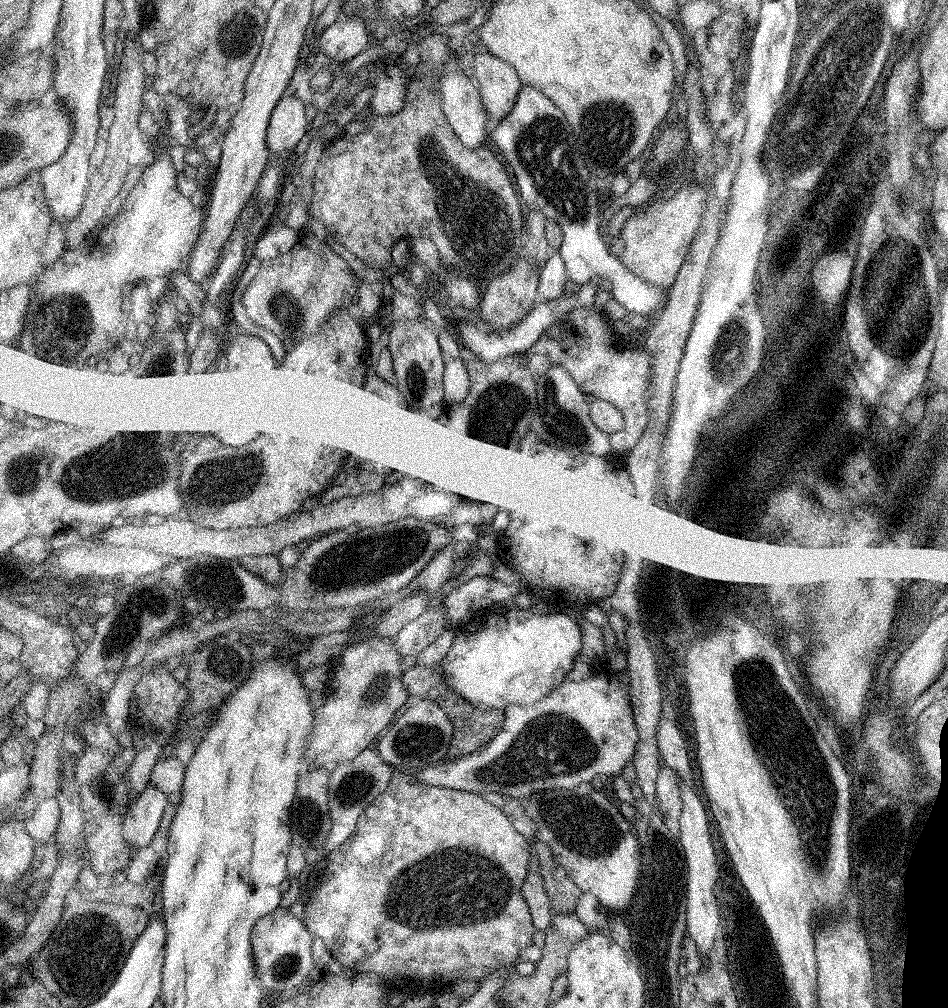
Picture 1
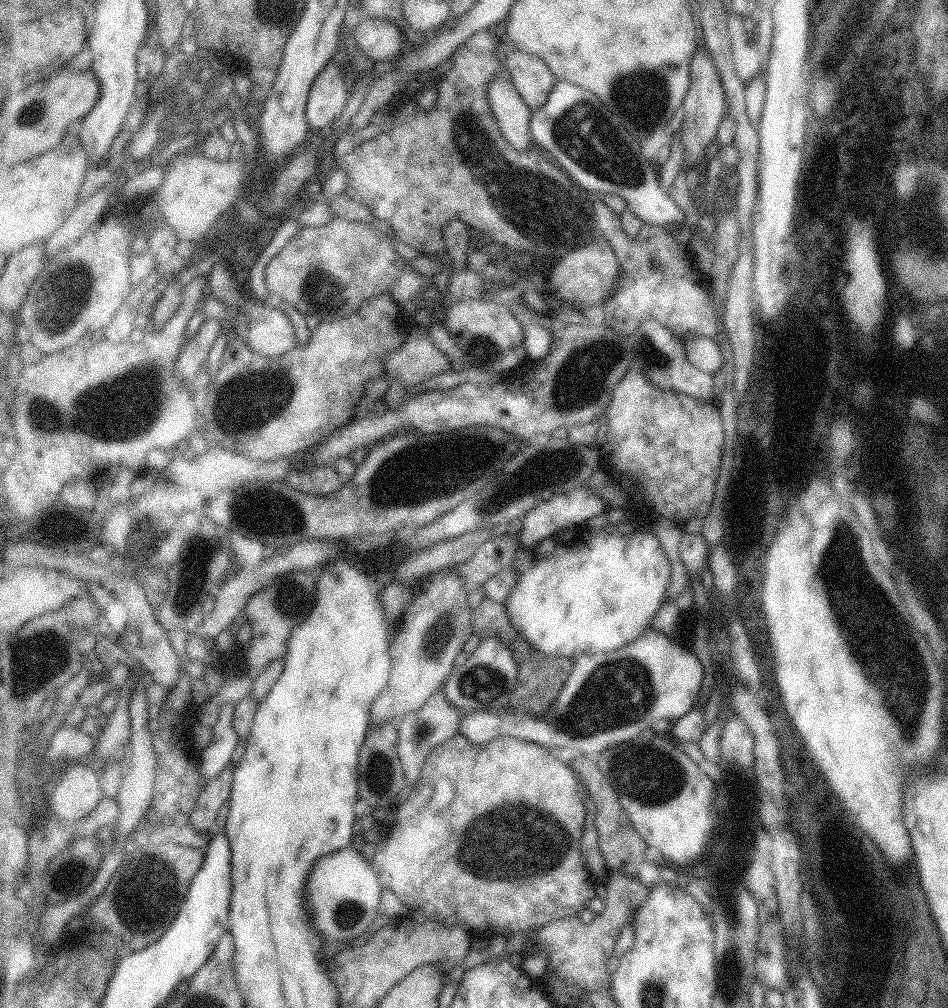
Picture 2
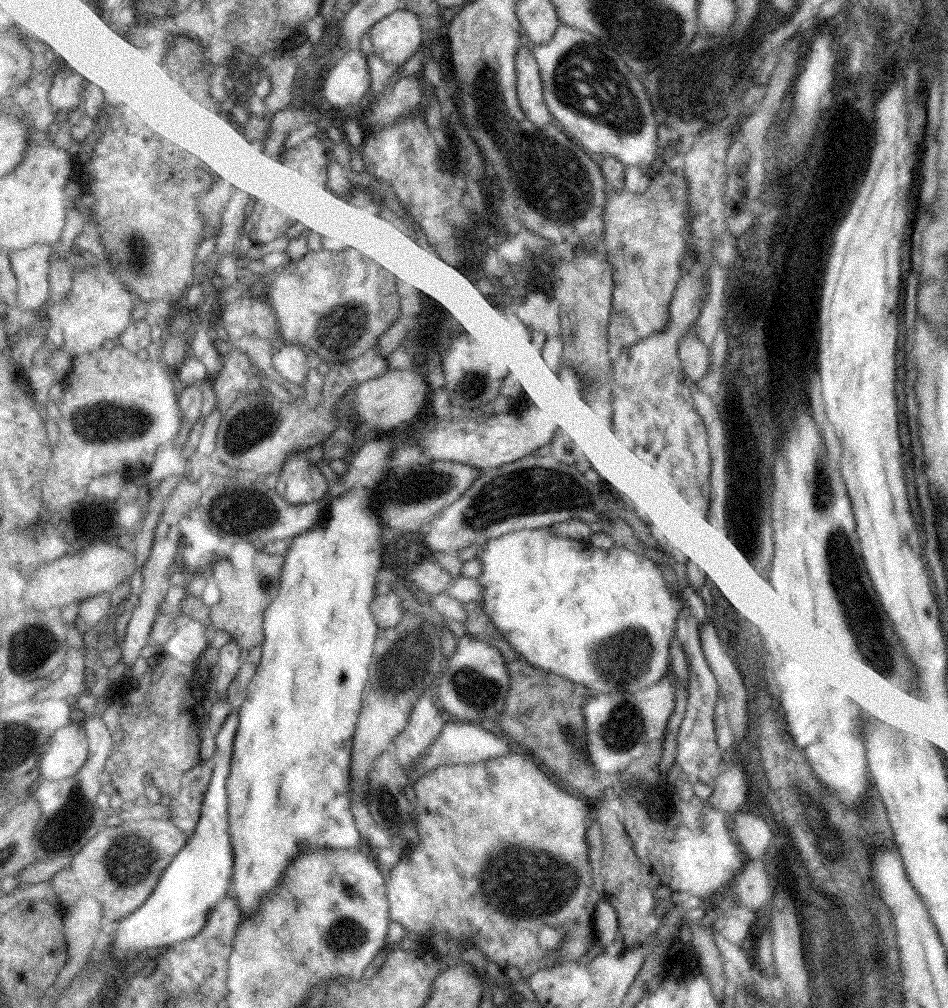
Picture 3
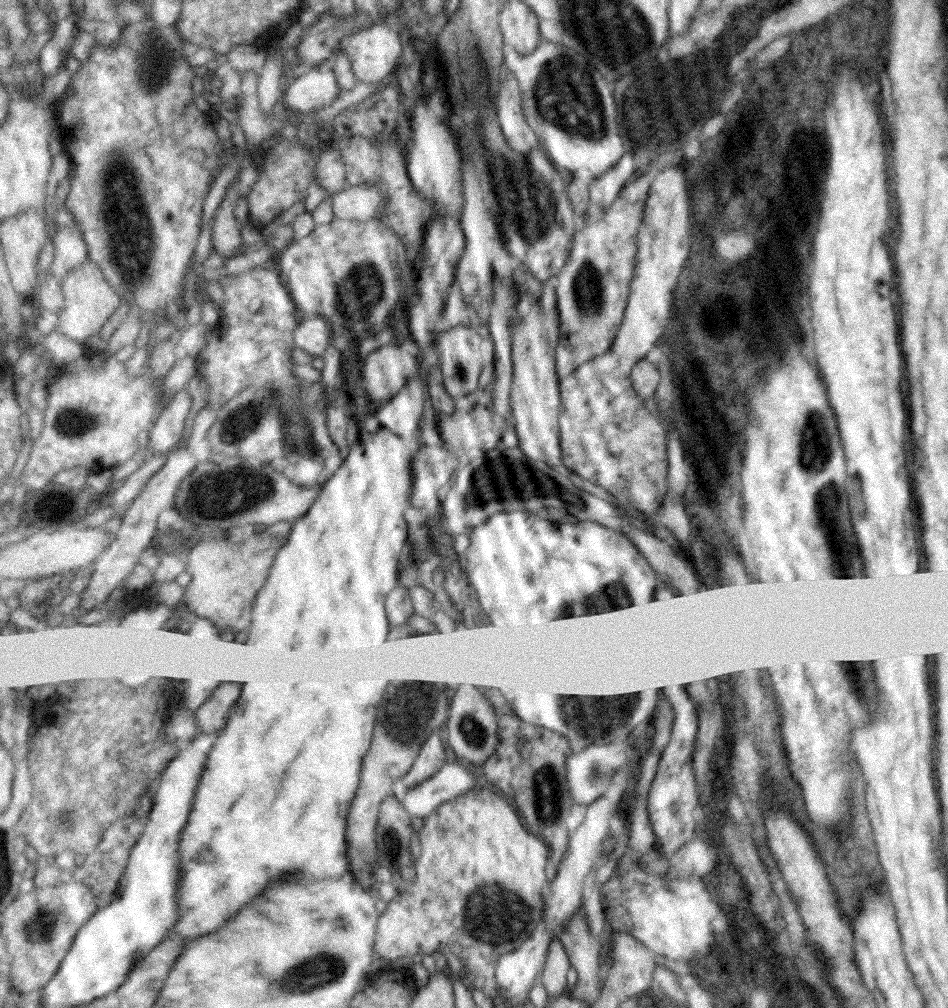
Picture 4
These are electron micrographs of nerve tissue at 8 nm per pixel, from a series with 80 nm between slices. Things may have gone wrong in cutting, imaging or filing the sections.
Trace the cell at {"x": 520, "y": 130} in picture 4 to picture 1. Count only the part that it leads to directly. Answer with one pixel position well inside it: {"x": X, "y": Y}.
{"x": 465, "y": 107}

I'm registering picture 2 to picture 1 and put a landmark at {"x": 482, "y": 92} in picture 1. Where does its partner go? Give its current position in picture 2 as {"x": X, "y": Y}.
{"x": 518, "y": 88}

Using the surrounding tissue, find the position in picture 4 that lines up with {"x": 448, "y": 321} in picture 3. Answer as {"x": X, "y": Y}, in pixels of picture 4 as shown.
{"x": 440, "y": 300}

